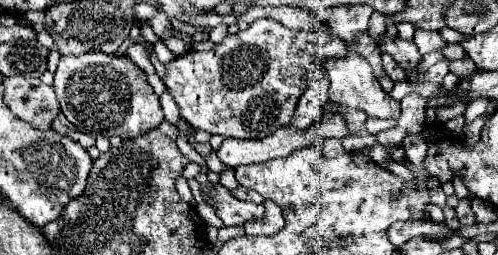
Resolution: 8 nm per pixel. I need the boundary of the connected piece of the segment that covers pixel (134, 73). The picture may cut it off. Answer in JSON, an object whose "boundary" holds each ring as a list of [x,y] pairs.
{"boundary":[[[86,52],[82,56],[62,56],[58,70],[54,74],[54,90],[62,108],[62,114],[76,126],[76,130],[86,132],[90,136],[120,136],[124,140],[146,132],[148,128],[156,128],[164,122],[164,112],[158,96],[152,86],[146,82],[146,74],[126,58],[116,58],[104,52]]]}

